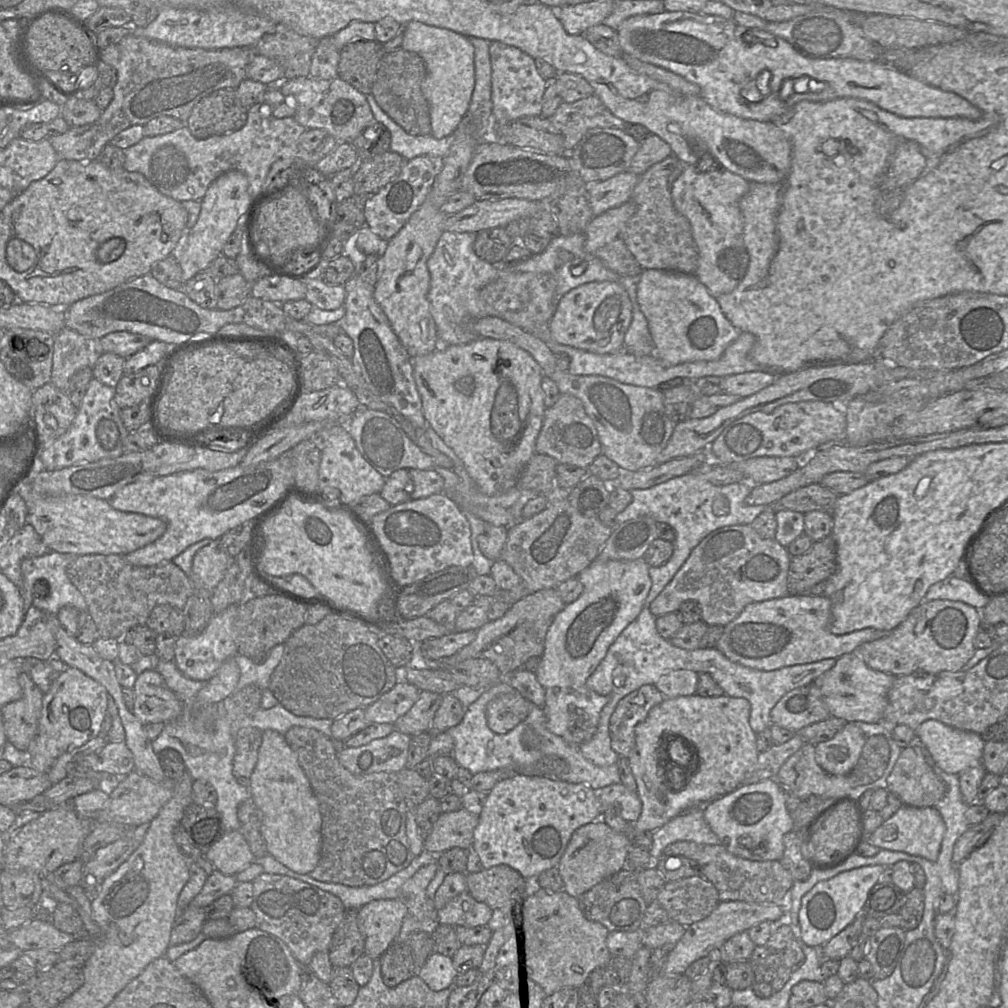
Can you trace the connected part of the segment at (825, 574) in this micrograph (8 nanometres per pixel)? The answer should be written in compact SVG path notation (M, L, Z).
M832 535L817 541L803 555L791 557L787 587L789 595L809 594L816 584L829 579L837 568L837 544Z

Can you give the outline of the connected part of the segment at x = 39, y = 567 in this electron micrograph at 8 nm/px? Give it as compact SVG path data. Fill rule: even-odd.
M50 551L42 556L25 558L21 562L21 572L23 575L23 586L20 594L24 601L25 614L29 608L35 606L39 610L56 615L63 607L73 607L79 611L87 611L87 604L79 590L71 583L67 574L67 565L75 559L75 554L59 553ZM45 582L45 584L43 584ZM48 587L47 595L41 596L41 592Z

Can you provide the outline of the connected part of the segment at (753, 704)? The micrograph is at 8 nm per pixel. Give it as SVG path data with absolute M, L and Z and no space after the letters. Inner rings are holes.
M643 607L638 617L611 644L605 657L586 681L588 688L607 698L607 703L600 712L595 733L589 741L580 745L583 756L597 766L617 763L620 757L611 747L609 732L609 720L618 702L642 685L655 685L659 677L665 673L686 669L696 673L710 674L723 689L725 695L749 701L749 724L757 734L766 727L770 727L772 724L770 712L783 695L795 688L812 684L816 678L831 669L837 660L828 658L772 671L757 670L732 662L716 647L686 650L674 646L669 640L659 635L656 618L649 607Z

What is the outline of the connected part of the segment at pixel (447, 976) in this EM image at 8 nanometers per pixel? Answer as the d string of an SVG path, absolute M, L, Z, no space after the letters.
M432 952L417 975L434 991L453 987L457 972L449 956Z

